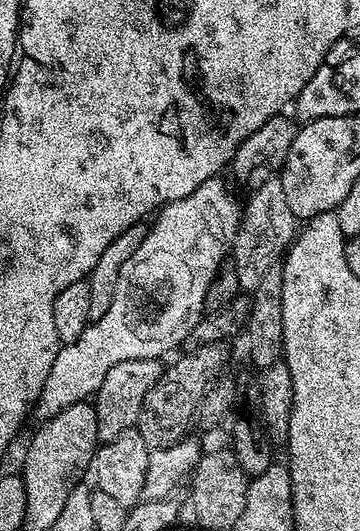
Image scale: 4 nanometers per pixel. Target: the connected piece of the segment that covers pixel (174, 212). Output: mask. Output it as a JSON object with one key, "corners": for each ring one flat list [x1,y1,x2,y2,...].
{"corners":[[215,178,192,190,188,198,165,205,153,220,144,242,120,270,108,314,87,324,76,342,59,347,52,374,48,374,48,382,44,382,38,403,32,408,39,421,60,414,76,402,90,400,112,366,132,362,132,358,157,360,177,344,185,345,190,328,202,320,208,286,212,286,212,278,223,267,222,259,227,259,231,251,242,208,222,178]]}

